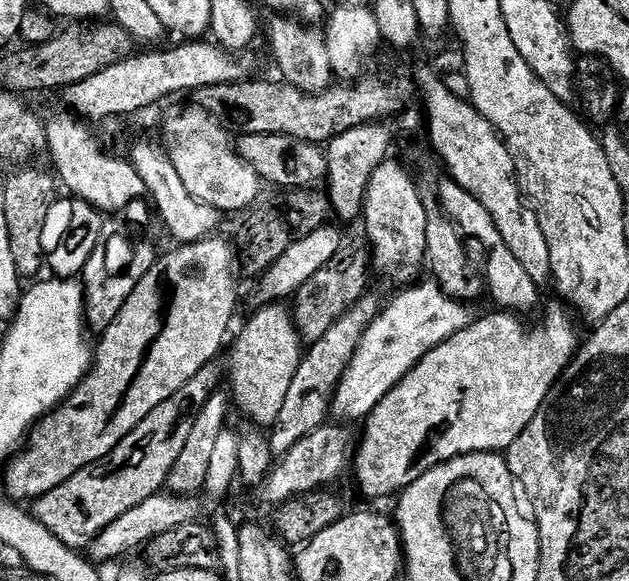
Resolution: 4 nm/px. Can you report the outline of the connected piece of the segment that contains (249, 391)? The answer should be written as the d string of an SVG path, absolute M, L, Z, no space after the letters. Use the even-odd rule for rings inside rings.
M268 304L260 308L260 311L245 324L244 331L237 336L236 343L232 346L232 371L229 372L228 378L232 381L230 394L234 399L235 409L240 409L245 419L255 422L260 427L273 427L278 420L282 404L285 403L290 382L298 371L301 357L302 341L293 322L293 311L284 304Z

